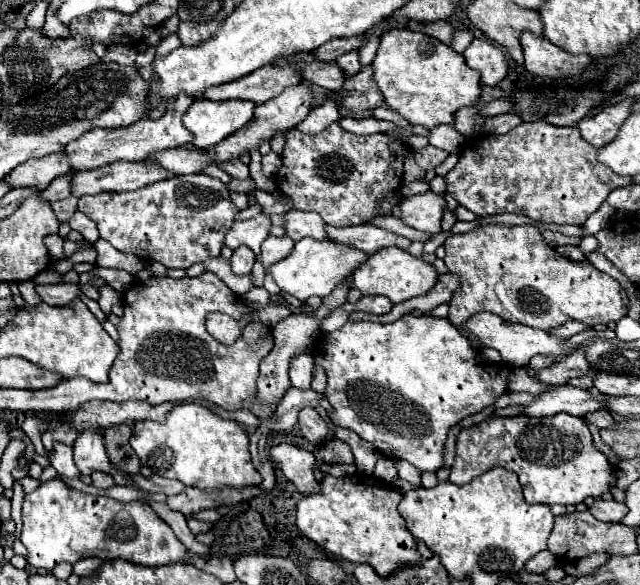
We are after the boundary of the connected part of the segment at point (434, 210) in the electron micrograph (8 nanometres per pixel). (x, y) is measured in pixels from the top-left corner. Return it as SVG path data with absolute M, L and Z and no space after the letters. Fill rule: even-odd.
M434 192L406 196L400 202L400 220L420 232L438 234L442 232L440 220L442 220L444 208L446 208L444 196Z

